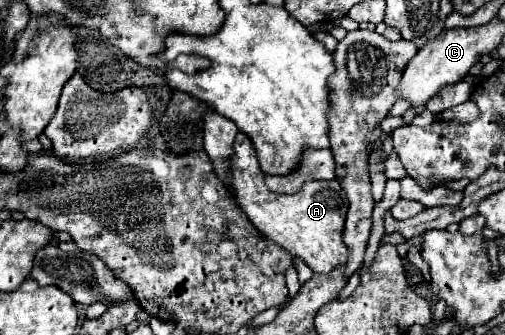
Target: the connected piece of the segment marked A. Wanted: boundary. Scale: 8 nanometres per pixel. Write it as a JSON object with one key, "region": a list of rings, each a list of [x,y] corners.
{"region":[[[239,132],[235,138],[235,156],[231,158],[231,186],[235,190],[237,204],[253,222],[253,226],[269,240],[277,242],[291,256],[301,258],[313,272],[327,274],[347,262],[347,246],[343,242],[343,228],[347,216],[347,198],[337,180],[331,182],[307,182],[293,196],[279,196],[271,192],[259,168],[255,148],[251,140]]]}

